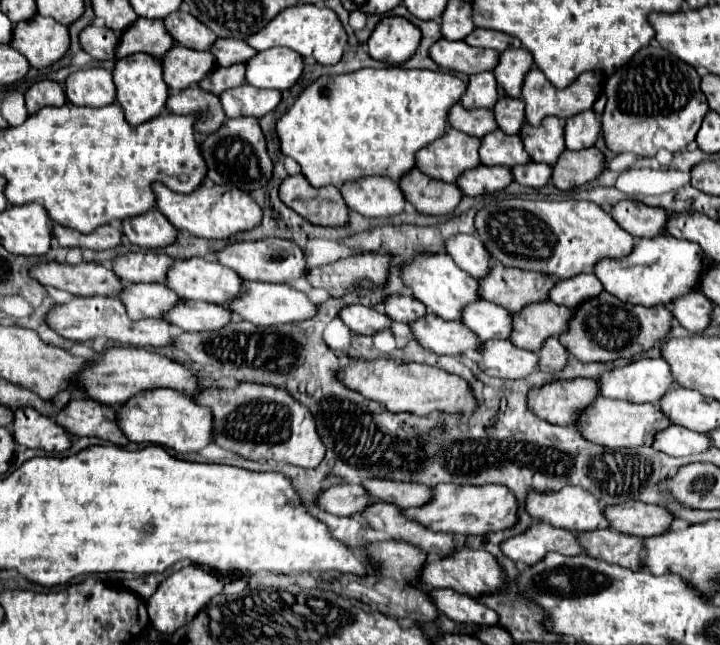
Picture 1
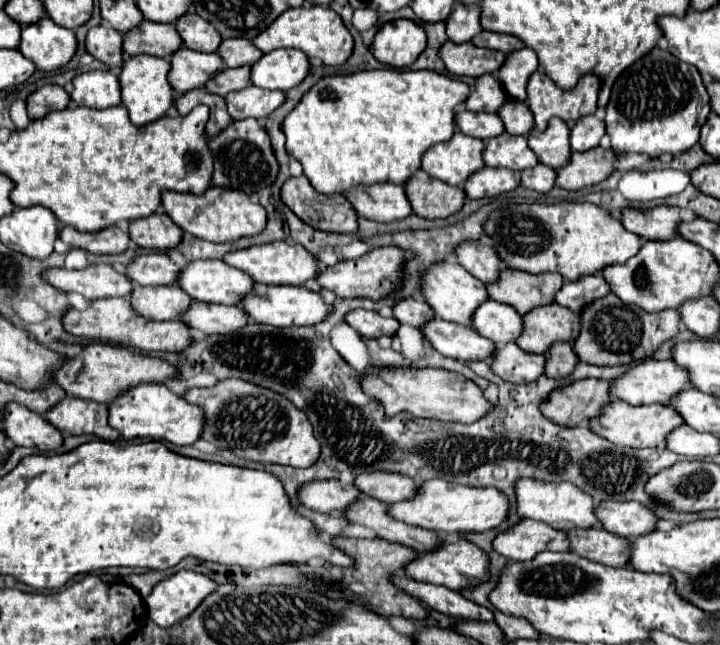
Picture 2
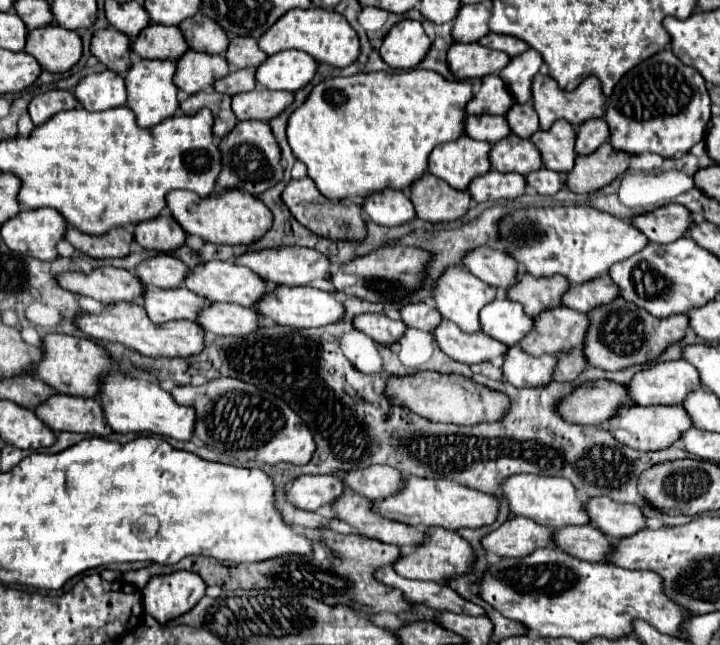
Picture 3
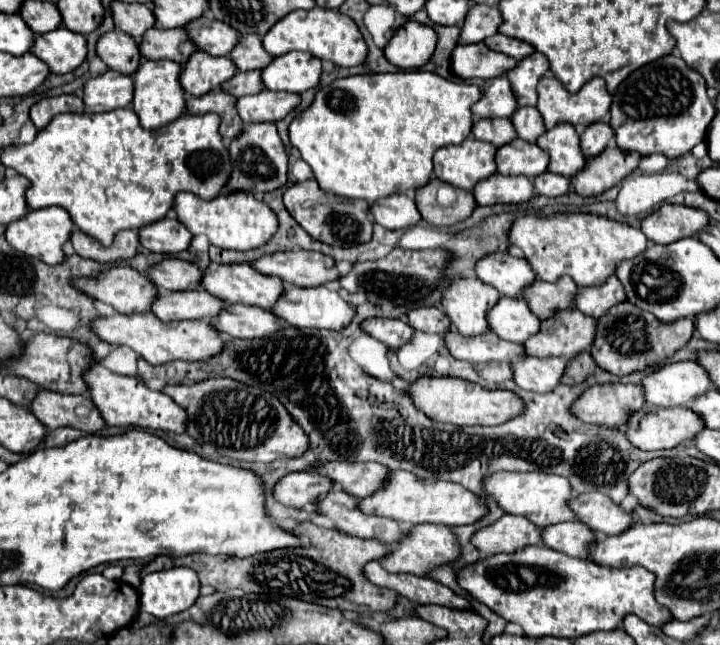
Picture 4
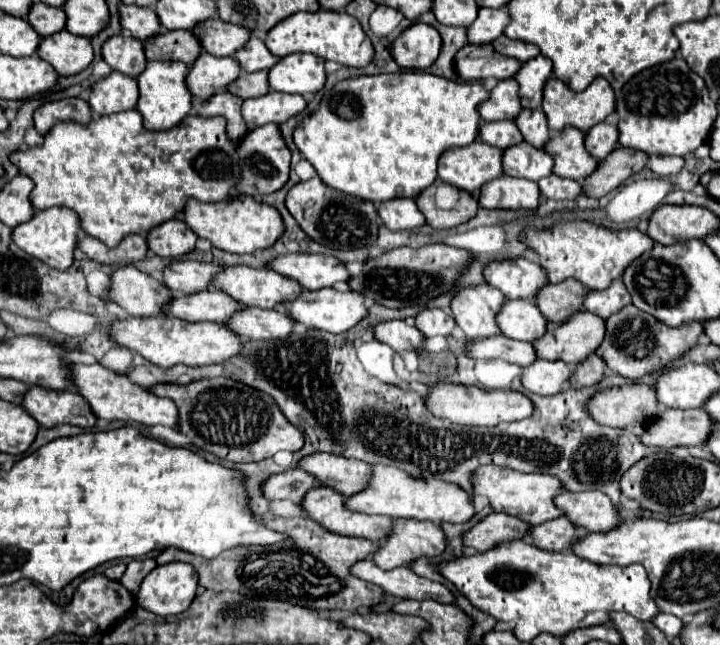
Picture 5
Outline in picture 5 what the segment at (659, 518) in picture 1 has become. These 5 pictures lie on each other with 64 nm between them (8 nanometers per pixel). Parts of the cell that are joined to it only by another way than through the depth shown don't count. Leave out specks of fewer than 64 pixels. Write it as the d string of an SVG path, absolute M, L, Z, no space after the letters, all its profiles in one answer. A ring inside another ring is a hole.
M598 490L592 492L560 492L554 504L578 528L588 532L606 532L618 524L618 510L610 498Z

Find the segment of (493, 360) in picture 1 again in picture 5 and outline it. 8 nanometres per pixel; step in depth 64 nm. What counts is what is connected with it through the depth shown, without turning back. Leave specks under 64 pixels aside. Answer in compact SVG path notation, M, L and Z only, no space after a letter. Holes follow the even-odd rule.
M536 360L522 372L522 384L526 390L542 396L554 396L568 388L574 368L568 368L566 362L546 362Z

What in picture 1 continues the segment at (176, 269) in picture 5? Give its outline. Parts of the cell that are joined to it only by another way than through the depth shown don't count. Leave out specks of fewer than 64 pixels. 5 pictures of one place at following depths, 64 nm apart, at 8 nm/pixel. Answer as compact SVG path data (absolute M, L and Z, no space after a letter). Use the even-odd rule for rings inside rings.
M132 252L112 262L114 272L124 284L166 282L166 274L174 260L164 252Z

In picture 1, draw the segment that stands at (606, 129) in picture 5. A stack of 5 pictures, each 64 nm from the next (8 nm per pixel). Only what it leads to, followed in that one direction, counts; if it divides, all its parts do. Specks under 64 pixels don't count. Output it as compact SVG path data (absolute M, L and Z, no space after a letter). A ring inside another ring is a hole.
M592 110L576 114L574 118L566 120L566 148L582 150L592 148L602 132L602 122L596 118Z

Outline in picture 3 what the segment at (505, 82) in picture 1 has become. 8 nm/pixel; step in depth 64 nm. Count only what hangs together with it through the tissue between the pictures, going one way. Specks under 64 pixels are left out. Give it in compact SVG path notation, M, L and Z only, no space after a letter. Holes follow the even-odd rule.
M526 50L518 58L512 58L510 66L500 72L500 78L506 82L508 90L512 92L518 104L532 102L532 80L540 72L544 60L536 50Z

